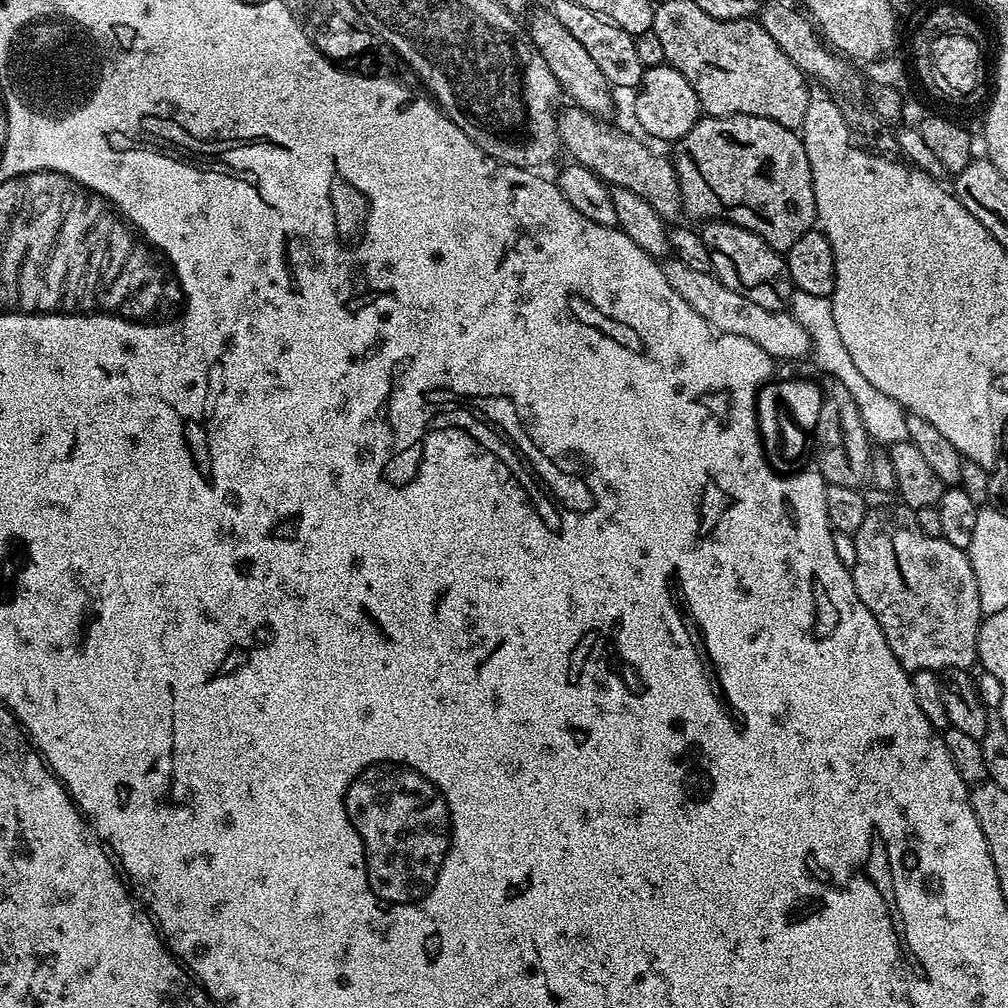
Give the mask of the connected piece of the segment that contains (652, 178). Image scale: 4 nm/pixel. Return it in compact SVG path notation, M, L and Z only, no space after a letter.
M575 106L561 107L556 113L556 121L560 130L560 142L563 151L569 152L571 159L577 164L586 166L594 174L598 174L605 183L615 188L625 188L634 194L638 194L638 198L646 198L646 202L650 202L650 206L654 206L654 210L665 222L672 222L676 215L681 215L682 205L680 203L680 184L676 181L676 169L673 161L668 160L664 156L659 156L652 148L647 148L643 144L645 141L639 135L631 136L628 132L619 132L616 128L611 128L608 124L603 124L603 119L597 115L585 110L585 108L577 108Z

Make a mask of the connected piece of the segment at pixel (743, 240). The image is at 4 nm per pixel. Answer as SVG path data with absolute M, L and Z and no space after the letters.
M709 220L699 233L702 242L706 242L706 250L710 250L712 272L723 284L730 286L734 294L742 294L742 298L750 298L750 302L771 312L783 312L791 305L794 289L787 259L758 238L758 234L729 220Z

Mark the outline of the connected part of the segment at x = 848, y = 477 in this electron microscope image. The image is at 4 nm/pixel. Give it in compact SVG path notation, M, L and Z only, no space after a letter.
M824 376L819 381L821 391L824 393L824 401L822 402L822 410L818 417L818 424L814 431L816 437L816 464L819 474L824 483L834 486L846 486L847 488L863 489L865 482L869 479L872 471L872 463L874 459L873 441L868 438L868 431L862 422L862 414L858 414L858 406L854 406L854 398L850 398L850 390L846 390L846 386L842 386L842 382L838 382L838 378L833 376Z

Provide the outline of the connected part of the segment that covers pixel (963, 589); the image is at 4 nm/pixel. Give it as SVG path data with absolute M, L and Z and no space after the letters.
M899 502L880 504L877 508L876 505L869 507L866 518L862 518L862 526L858 526L858 530L854 535L856 537L856 549L858 550L856 564L850 570L854 590L858 590L858 598L862 598L862 602L866 602L866 610L870 610L870 614L874 614L874 618L878 618L878 626L882 626L882 634L886 634L886 642L890 642L890 650L894 650L894 658L898 658L900 665L910 674L918 671L939 673L946 668L971 669L978 660L976 647L978 646L982 613L978 602L978 582L974 582L974 570L970 566L967 551L958 546L950 546L950 542L946 542L943 536L926 534L922 530L922 526L918 526L915 511Z

